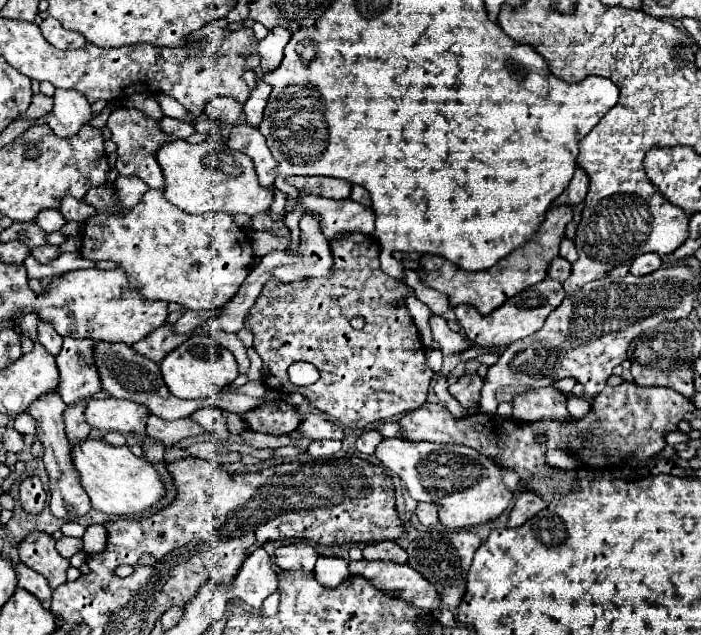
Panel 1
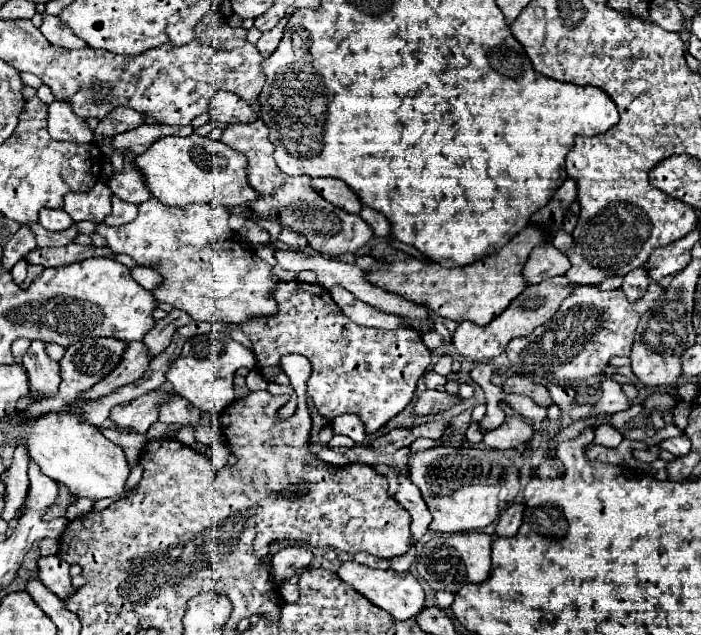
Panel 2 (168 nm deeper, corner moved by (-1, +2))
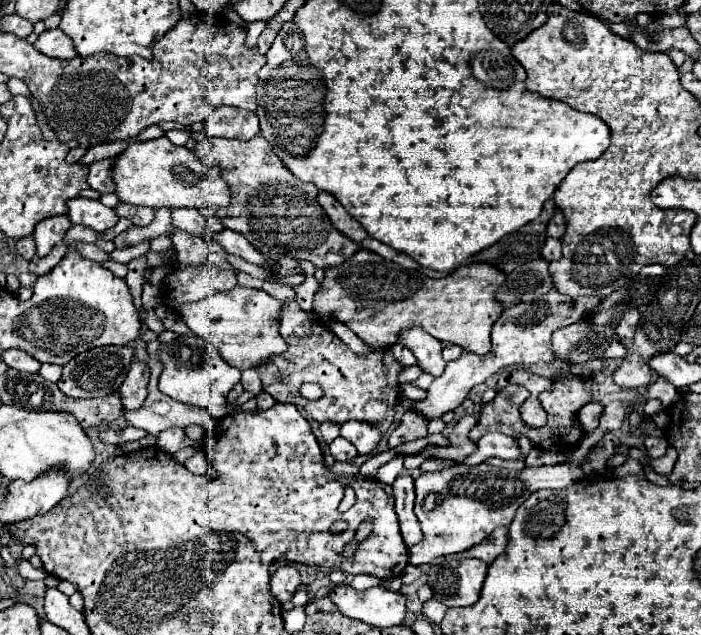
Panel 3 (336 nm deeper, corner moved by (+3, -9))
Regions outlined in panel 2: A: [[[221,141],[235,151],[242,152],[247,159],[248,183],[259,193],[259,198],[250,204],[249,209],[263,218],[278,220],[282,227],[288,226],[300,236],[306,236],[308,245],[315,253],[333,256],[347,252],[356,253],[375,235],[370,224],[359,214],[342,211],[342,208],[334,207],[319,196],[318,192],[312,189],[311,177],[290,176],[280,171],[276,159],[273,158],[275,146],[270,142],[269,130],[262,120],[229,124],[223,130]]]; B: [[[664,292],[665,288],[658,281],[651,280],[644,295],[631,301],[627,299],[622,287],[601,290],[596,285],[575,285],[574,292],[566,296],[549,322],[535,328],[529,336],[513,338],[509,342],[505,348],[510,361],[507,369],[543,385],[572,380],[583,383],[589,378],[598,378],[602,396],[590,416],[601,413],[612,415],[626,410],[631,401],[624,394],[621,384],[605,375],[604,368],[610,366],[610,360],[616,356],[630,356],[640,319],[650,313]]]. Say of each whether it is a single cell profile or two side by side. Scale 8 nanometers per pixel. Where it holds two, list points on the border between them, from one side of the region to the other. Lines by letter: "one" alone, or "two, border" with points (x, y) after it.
A: one
B: one

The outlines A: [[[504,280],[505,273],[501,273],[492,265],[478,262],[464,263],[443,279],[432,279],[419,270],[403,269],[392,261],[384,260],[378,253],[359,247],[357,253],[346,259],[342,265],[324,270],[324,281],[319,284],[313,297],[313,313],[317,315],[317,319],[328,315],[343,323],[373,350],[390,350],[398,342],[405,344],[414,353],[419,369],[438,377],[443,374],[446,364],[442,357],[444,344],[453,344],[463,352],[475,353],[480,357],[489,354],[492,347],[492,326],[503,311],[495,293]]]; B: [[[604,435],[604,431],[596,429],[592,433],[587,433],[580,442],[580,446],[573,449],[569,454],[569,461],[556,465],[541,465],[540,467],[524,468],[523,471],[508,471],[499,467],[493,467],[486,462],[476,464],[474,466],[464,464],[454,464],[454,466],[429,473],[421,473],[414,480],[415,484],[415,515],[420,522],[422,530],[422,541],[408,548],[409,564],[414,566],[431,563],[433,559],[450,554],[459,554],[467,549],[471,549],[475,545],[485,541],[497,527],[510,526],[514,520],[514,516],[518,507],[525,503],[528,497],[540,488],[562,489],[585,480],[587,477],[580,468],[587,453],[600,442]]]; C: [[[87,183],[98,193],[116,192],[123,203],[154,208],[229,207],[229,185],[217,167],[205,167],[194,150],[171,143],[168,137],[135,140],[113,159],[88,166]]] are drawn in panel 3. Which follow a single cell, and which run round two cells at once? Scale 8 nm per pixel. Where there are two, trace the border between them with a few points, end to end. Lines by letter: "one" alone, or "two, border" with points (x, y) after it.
A: two, border (399, 341), (400, 335), (405, 330), (413, 326), (419, 326), (444, 343)
B: one
C: two, border (113, 159), (109, 173), (114, 190)

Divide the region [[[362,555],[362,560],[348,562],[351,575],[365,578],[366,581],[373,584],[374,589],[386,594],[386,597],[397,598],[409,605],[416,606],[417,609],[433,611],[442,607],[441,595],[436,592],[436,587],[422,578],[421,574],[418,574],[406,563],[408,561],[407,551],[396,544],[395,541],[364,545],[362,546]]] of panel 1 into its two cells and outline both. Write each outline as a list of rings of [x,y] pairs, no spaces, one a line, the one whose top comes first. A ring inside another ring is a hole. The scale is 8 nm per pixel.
[[[395,541],[380,542],[362,546],[364,560],[394,562],[395,564],[406,564],[408,554]]]
[[[362,559],[349,561],[348,568],[351,575],[365,578],[373,584],[374,589],[386,594],[386,597],[397,598],[427,611],[442,607],[441,595],[436,592],[436,587],[407,563]]]

